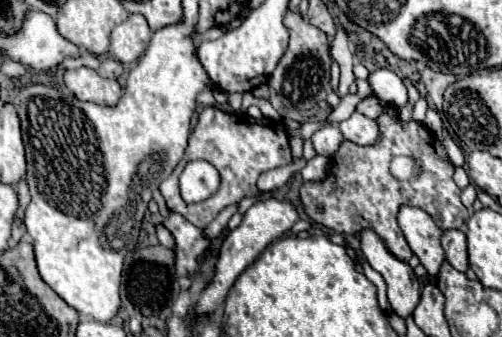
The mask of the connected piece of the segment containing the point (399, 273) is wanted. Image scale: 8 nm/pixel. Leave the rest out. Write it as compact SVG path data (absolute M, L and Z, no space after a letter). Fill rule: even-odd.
M362 229L358 233L358 239L364 257L388 285L388 301L394 313L406 319L420 301L420 283L414 275L414 269L406 261L394 257L388 251L384 239L378 237L372 229Z

